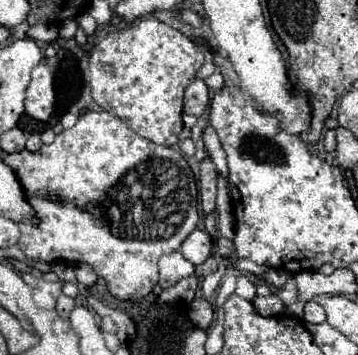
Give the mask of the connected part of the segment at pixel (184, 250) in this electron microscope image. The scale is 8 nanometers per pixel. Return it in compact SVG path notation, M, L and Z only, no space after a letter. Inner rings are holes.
M193 230L187 240L181 244L181 254L193 262L195 266L203 264L209 254L211 254L211 248L213 248L213 242L211 242L211 236L205 232L205 230Z

